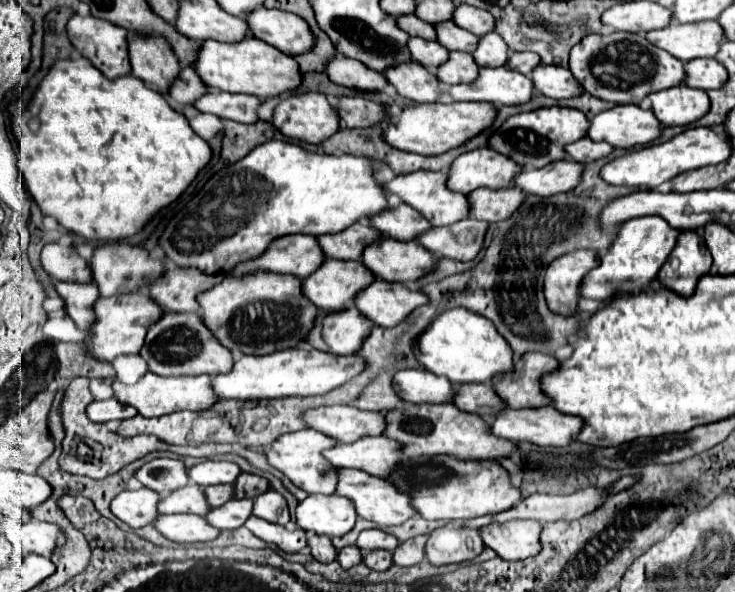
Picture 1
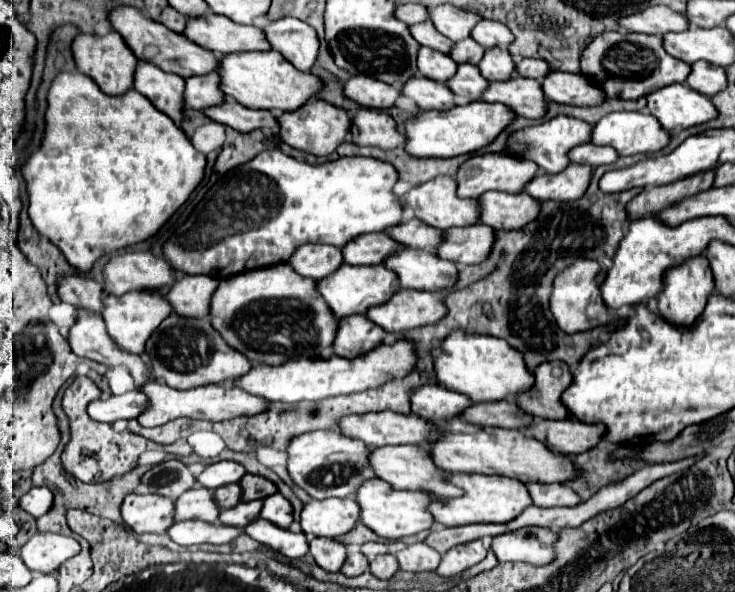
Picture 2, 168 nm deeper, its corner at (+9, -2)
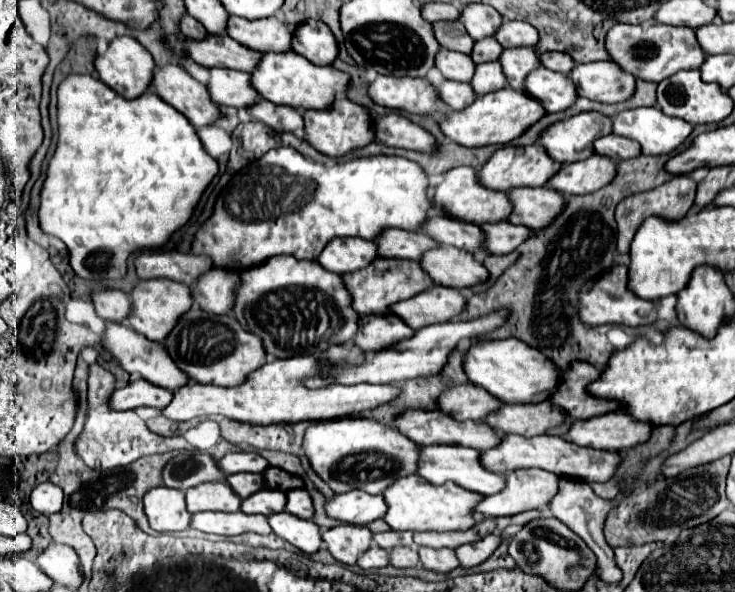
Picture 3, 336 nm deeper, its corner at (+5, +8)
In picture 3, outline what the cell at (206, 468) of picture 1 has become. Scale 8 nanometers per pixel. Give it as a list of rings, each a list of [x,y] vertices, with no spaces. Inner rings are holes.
[[[229,453],[225,455],[221,461],[219,461],[219,467],[227,473],[227,475],[233,475],[233,473],[245,473],[245,471],[251,471],[251,473],[263,473],[269,463],[267,459],[263,459],[259,453]]]

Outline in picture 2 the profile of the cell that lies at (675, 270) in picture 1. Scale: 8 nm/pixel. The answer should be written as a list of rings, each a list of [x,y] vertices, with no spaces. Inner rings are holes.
[[[695,255],[691,259],[685,259],[683,263],[669,267],[663,275],[663,289],[657,297],[659,313],[663,313],[663,317],[669,323],[691,325],[699,317],[699,313],[703,311],[707,297],[713,291],[715,291],[715,285],[713,285],[713,273],[709,269],[709,261],[703,255]]]

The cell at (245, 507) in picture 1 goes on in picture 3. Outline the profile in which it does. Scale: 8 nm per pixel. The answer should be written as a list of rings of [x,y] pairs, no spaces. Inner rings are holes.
[[[261,489],[259,493],[243,499],[241,511],[261,513],[261,515],[269,517],[271,513],[279,513],[285,509],[285,499],[287,499],[287,495],[277,489]]]

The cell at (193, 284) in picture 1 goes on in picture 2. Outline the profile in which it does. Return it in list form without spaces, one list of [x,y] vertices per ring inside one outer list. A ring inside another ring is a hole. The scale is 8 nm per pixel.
[[[185,275],[173,283],[165,299],[177,315],[205,317],[209,313],[211,293],[217,289],[217,279],[209,275]]]

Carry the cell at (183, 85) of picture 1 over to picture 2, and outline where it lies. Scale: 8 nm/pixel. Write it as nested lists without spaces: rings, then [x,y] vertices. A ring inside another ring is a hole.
[[[207,73],[207,75],[195,75],[185,79],[185,95],[183,103],[189,109],[205,109],[215,103],[221,103],[225,95],[219,91],[219,75]]]

